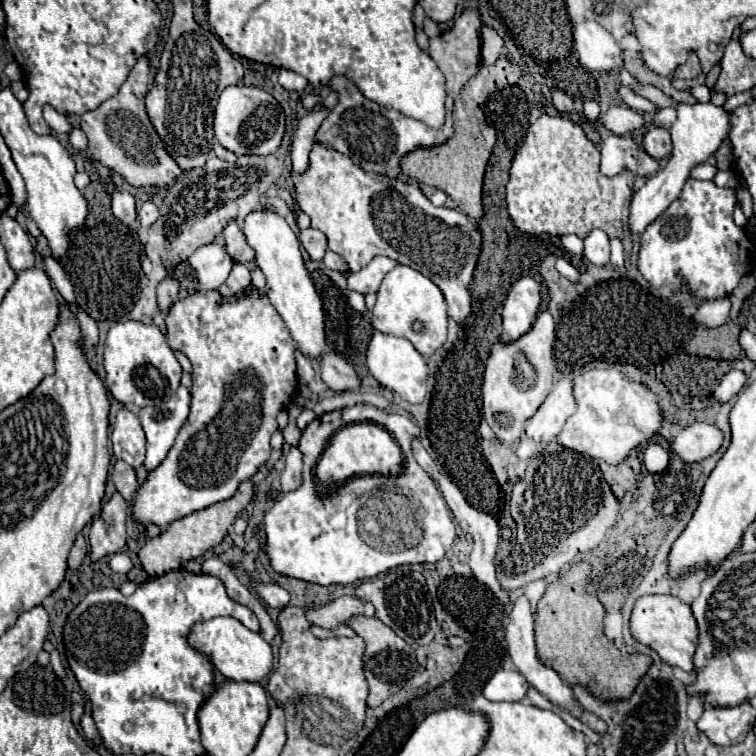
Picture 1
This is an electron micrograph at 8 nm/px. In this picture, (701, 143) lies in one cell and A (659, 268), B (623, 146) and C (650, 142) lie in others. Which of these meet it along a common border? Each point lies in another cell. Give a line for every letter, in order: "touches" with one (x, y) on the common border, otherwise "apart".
A: touches (667, 207)
B: touches (655, 172)
C: touches (672, 144)

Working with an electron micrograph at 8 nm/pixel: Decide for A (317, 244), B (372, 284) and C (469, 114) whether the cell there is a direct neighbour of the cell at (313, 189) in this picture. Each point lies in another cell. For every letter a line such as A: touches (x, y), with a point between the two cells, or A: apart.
A: touches (322, 232)
B: touches (371, 260)
C: touches (463, 212)

